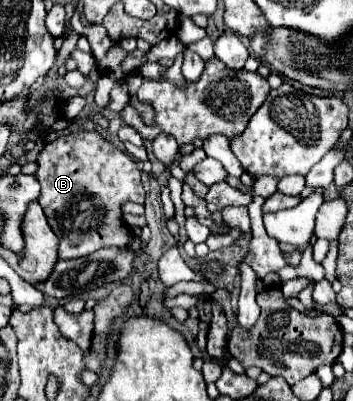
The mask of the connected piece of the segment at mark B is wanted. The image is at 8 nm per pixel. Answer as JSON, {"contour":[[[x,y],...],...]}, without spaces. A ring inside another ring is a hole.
{"contour":[[[81,129],[77,133],[61,135],[61,137],[49,141],[39,153],[37,164],[38,170],[34,175],[39,179],[41,185],[38,202],[43,205],[49,225],[59,239],[59,259],[79,259],[79,257],[87,257],[103,247],[127,247],[129,245],[133,231],[123,221],[121,205],[127,201],[133,203],[145,201],[141,171],[139,171],[137,163],[131,159],[131,155],[117,149],[101,133]]]}

